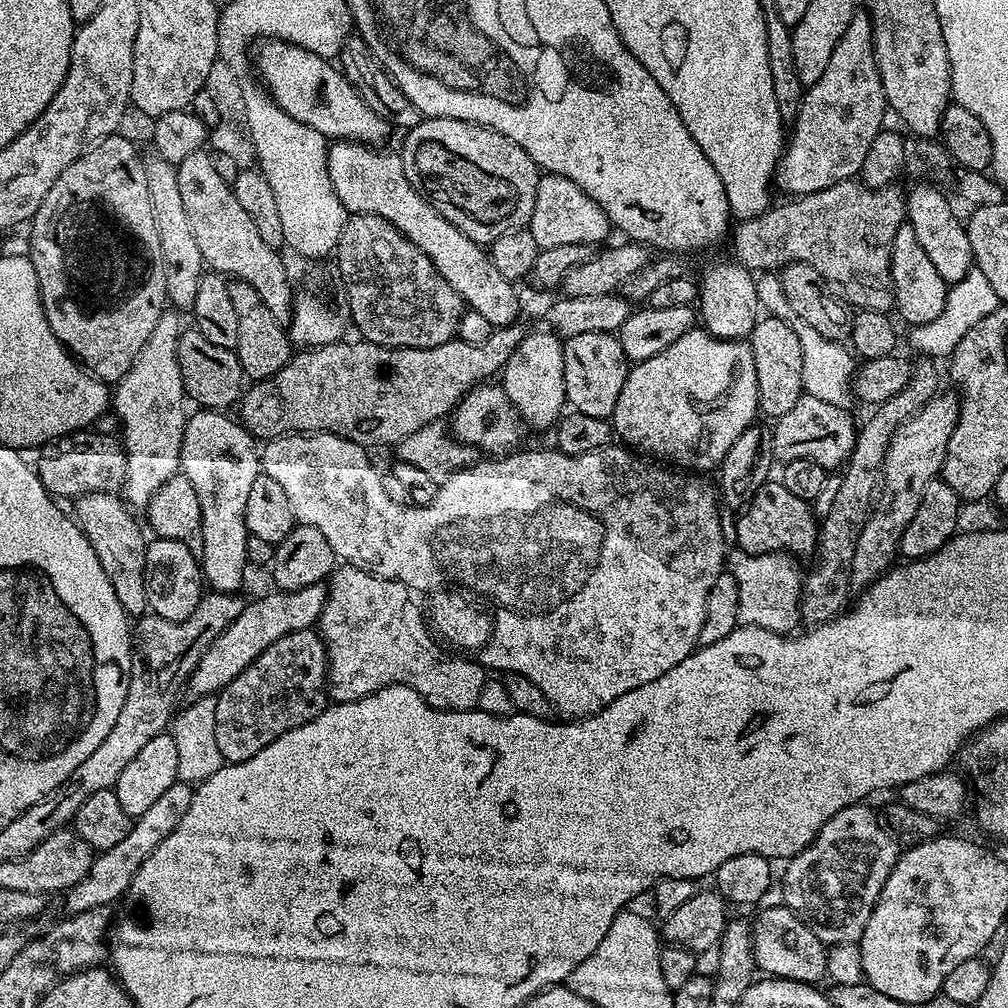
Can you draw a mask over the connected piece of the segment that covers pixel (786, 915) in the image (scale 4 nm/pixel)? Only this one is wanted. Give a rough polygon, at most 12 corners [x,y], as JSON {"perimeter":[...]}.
{"perimeter":[[761,907],[761,973],[819,985],[828,948],[788,908]]}

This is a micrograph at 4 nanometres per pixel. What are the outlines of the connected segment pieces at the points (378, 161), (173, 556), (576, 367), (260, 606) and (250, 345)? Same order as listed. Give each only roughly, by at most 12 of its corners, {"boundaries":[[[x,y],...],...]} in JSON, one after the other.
{"boundaries":[[[338,140],[345,213],[390,222],[493,329],[517,319],[513,281],[412,189],[395,151]],[[152,538],[144,589],[170,622],[194,614],[206,592],[183,540]],[[619,335],[563,341],[564,398],[608,420],[630,361]],[[327,587],[272,590],[210,642],[187,699],[216,696],[262,650],[319,621]],[[254,286],[228,289],[245,377],[278,374],[294,355],[285,325]]]}

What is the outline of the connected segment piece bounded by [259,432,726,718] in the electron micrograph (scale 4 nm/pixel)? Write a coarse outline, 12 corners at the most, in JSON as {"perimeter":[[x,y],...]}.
{"perimeter":[[263,445],[297,521],[488,588],[479,663],[583,718],[696,651],[703,475],[516,450],[390,502],[369,449]]}

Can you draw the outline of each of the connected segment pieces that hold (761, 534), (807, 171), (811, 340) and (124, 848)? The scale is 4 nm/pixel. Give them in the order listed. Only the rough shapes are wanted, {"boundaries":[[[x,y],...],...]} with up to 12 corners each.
{"boundaries":[[[779,482],[737,516],[750,556],[817,551],[813,505]],[[860,10],[807,85],[775,187],[859,177],[885,127],[872,17]],[[779,275],[755,282],[761,309],[802,345],[805,393],[839,408],[854,400],[858,367],[790,306]],[[174,783],[66,893],[69,913],[115,905],[192,801]]]}

